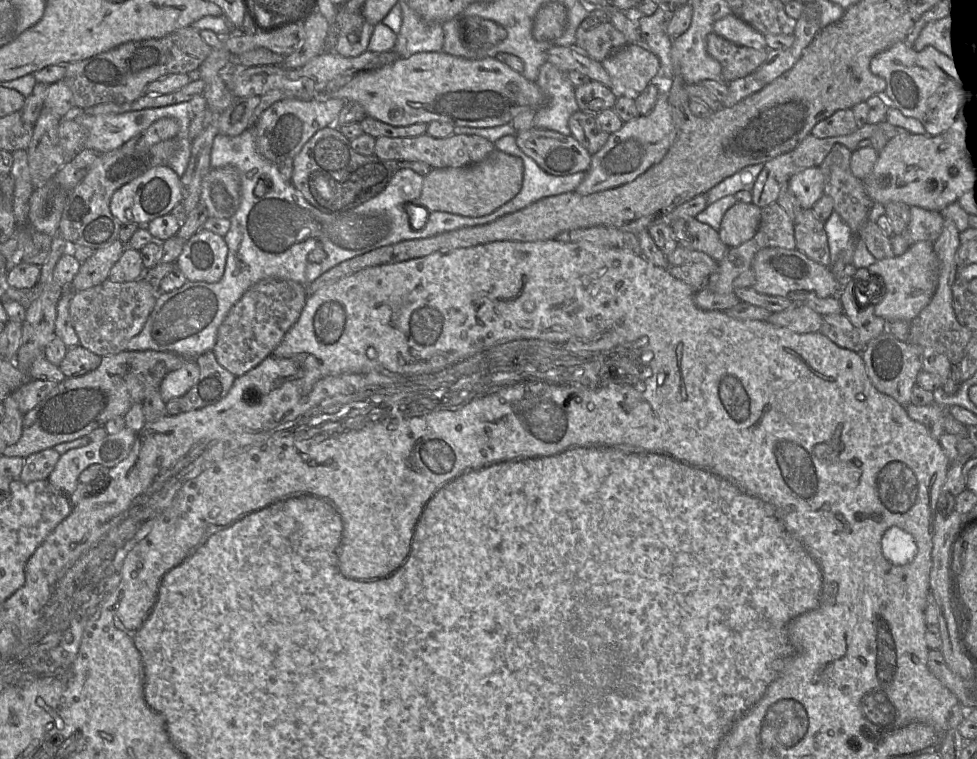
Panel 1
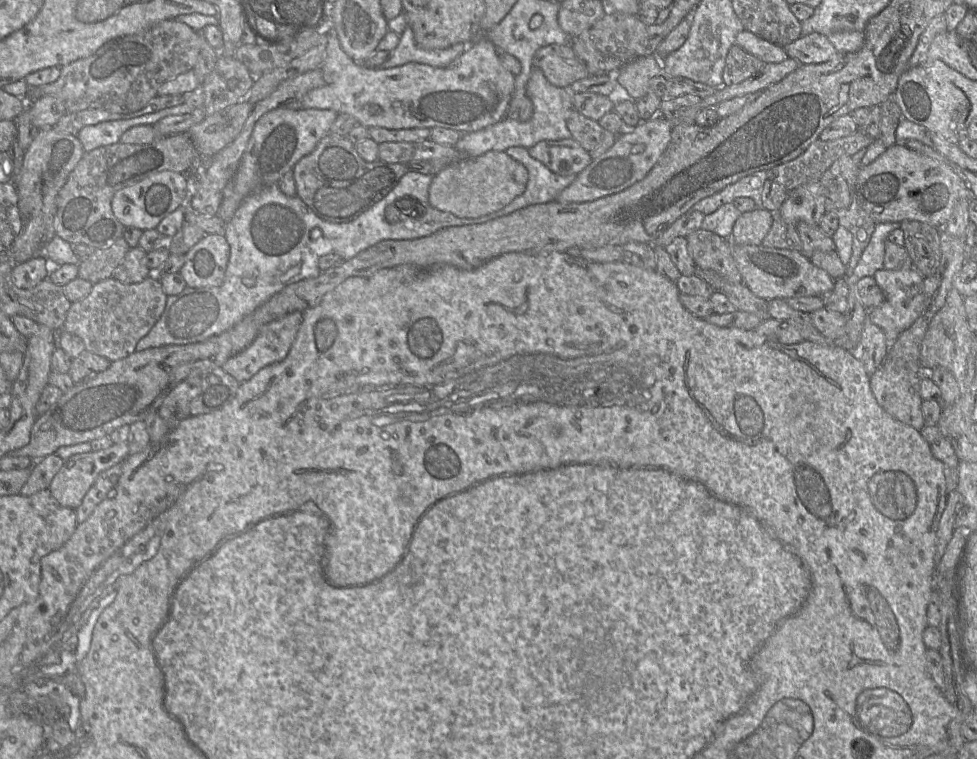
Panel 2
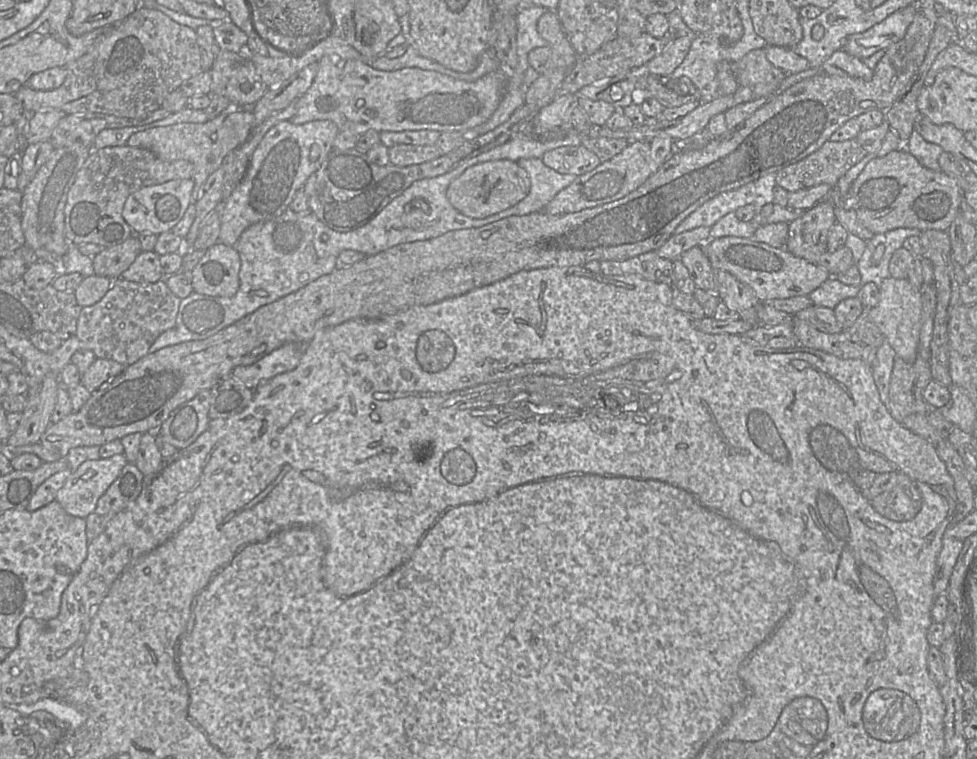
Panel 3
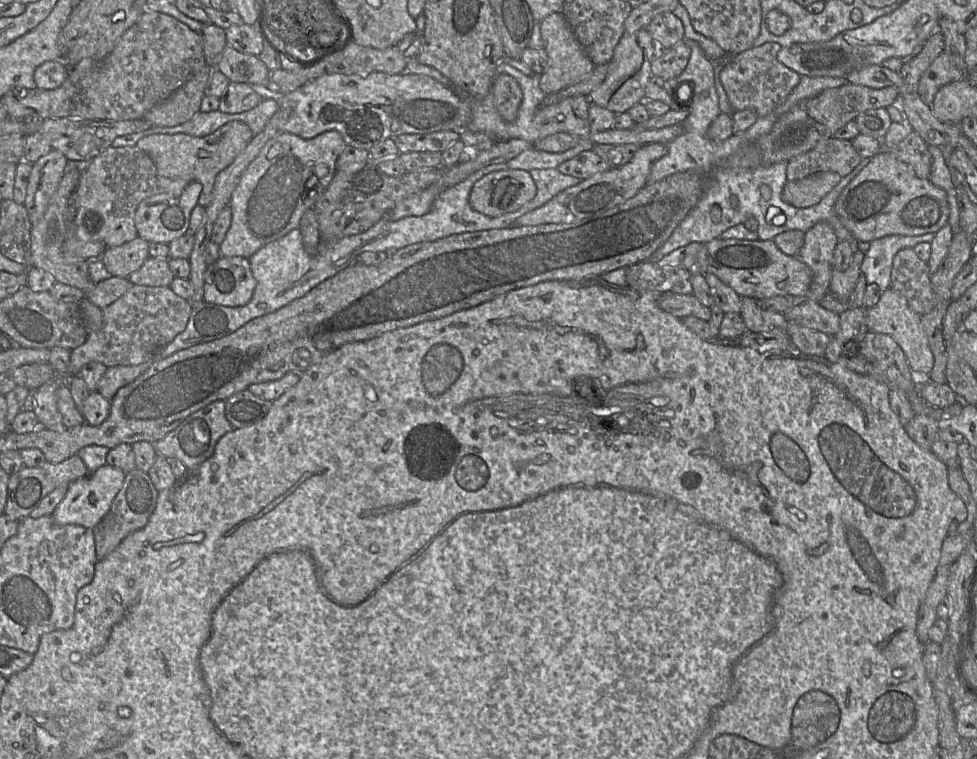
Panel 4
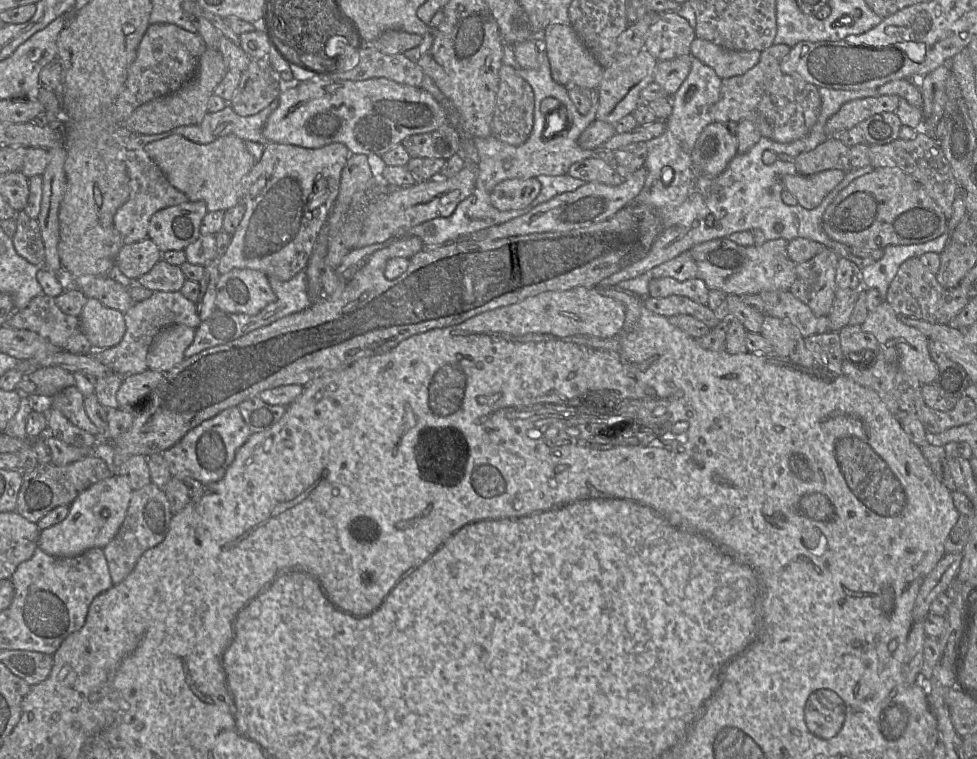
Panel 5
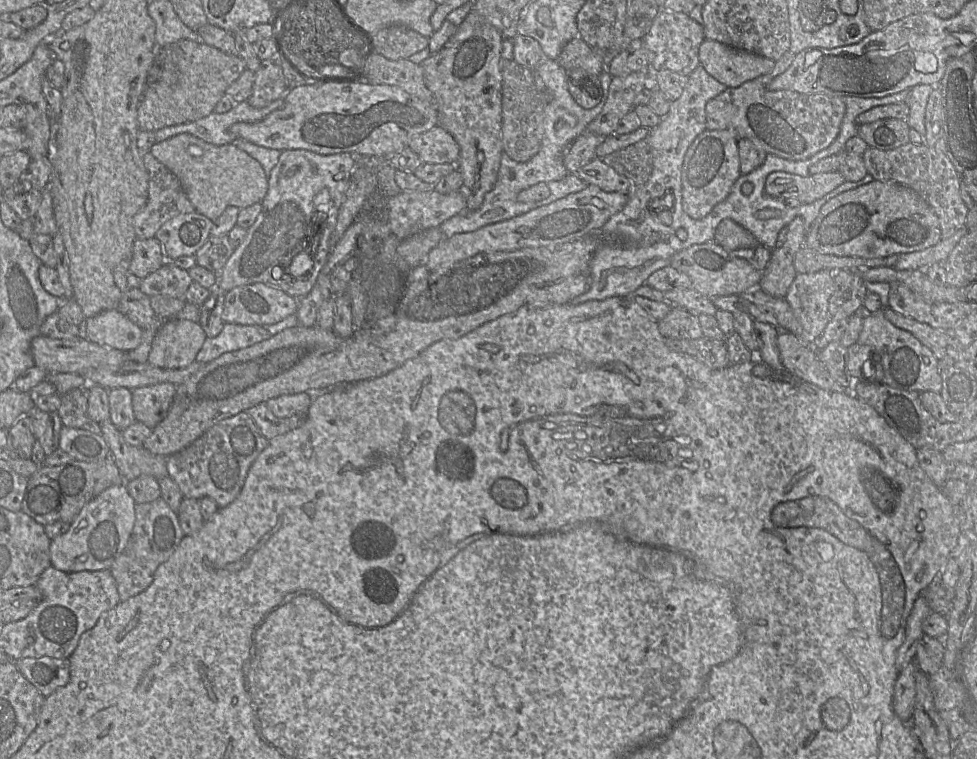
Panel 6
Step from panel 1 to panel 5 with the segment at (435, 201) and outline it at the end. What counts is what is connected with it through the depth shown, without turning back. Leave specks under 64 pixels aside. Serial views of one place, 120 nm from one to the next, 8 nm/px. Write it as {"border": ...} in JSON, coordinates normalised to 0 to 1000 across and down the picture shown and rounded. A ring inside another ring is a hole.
{"border":[[[549,235],[520,236],[507,245],[502,265],[512,278],[535,275],[549,262],[553,252],[554,242]]]}

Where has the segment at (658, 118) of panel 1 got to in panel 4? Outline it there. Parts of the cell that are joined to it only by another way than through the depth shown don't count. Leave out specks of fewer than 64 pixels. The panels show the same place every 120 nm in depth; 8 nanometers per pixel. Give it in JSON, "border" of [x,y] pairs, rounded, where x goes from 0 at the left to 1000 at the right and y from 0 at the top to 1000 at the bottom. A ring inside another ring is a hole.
{"border":[[[683,190],[656,191],[648,208],[636,220],[624,220],[592,242],[579,248],[552,274],[531,286],[524,298],[548,298],[563,294],[580,294],[608,286],[637,269],[650,258],[663,237],[668,216],[683,202]]]}

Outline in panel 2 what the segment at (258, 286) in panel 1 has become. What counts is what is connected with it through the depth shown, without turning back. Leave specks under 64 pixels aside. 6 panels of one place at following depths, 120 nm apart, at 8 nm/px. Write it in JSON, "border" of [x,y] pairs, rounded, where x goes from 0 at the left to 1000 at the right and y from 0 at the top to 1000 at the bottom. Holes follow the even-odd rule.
{"border":[[[302,410],[272,427],[252,460],[234,472],[226,485],[248,505],[269,484],[291,474],[302,448],[309,419],[310,411]]]}

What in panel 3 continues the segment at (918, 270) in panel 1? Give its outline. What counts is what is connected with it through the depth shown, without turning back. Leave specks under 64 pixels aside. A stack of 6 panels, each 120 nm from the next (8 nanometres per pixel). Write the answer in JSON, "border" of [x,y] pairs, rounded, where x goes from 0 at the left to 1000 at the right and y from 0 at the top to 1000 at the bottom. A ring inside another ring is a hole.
{"border":[[[910,364],[901,374],[900,398],[890,406],[889,419],[906,443],[917,468],[928,478],[936,478],[944,428],[944,389],[942,381],[926,368]]]}

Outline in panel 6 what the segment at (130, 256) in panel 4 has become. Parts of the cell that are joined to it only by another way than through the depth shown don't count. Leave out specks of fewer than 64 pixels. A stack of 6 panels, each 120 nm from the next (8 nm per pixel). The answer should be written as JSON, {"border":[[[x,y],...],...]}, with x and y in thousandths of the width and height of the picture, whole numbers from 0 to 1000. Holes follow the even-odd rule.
{"border":[[[160,314],[139,315],[136,321],[136,337],[133,358],[146,369],[153,361],[164,354],[172,344],[165,319]]]}

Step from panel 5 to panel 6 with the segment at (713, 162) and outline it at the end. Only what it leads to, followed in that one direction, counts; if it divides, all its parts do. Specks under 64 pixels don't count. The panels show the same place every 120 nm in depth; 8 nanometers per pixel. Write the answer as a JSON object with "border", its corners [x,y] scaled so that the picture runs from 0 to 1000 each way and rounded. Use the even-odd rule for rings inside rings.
{"border":[[[723,170],[711,182],[700,208],[699,277],[711,290],[720,289],[735,267],[744,261],[757,231],[755,183],[744,171]]]}

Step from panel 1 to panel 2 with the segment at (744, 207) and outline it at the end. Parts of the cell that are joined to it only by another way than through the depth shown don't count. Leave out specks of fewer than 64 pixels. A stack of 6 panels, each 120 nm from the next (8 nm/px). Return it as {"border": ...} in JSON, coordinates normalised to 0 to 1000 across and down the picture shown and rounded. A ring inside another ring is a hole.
{"border":[[[783,274],[758,281],[753,290],[747,315],[754,323],[779,323],[791,294],[791,281]]]}

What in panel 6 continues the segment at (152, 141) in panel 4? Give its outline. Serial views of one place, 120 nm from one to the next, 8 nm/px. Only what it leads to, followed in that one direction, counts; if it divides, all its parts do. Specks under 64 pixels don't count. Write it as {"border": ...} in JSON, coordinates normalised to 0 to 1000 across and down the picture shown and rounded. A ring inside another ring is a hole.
{"border":[[[188,175],[158,190],[154,195],[154,202],[181,232],[201,279],[217,291],[221,290],[234,271],[249,275],[261,267],[267,267],[273,256],[274,233],[267,216],[238,190],[221,192],[211,188],[195,177]]]}

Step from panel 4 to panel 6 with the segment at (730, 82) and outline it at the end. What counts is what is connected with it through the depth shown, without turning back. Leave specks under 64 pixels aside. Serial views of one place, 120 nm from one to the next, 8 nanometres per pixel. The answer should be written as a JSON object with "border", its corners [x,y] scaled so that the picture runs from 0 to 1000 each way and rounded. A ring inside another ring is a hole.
{"border":[[[806,67],[793,80],[791,92],[753,116],[744,117],[723,137],[723,170],[744,171],[754,183],[767,183],[785,203],[819,212],[825,211],[850,192],[857,182],[863,161],[866,138],[863,128],[833,123],[822,124],[812,119],[786,119],[785,111],[801,96],[813,80],[814,71]]]}

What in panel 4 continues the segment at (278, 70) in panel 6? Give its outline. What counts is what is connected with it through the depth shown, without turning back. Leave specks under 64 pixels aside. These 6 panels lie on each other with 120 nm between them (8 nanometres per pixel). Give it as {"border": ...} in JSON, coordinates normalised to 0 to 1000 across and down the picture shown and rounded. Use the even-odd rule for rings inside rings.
{"border":[[[236,108],[229,125],[224,129],[224,146],[242,150],[259,144],[270,129],[255,111]]]}

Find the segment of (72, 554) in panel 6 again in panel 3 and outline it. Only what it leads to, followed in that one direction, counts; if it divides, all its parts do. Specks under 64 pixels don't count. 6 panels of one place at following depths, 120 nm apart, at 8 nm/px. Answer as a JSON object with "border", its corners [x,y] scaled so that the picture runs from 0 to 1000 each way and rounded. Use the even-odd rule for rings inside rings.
{"border":[[[127,598],[85,609],[79,618],[72,619],[71,627],[58,648],[56,659],[69,676],[88,684],[97,672],[101,656],[118,634],[130,610]]]}

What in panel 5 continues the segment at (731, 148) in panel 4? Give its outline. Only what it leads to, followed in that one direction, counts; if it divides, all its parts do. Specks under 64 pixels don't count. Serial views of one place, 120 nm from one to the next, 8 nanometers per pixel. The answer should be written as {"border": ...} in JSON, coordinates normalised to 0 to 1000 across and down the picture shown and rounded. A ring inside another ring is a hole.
{"border":[[[708,75],[705,99],[687,128],[688,150],[681,159],[680,175],[661,187],[662,208],[659,219],[662,232],[656,253],[647,266],[668,274],[678,290],[679,303],[658,341],[619,366],[613,375],[632,377],[636,370],[663,360],[667,353],[705,331],[714,321],[770,302],[778,302],[785,318],[801,314],[808,319],[817,312],[835,318],[853,329],[859,339],[874,345],[880,354],[895,348],[897,344],[894,341],[878,339],[872,333],[869,324],[850,315],[841,300],[842,283],[847,271],[872,238],[893,227],[893,217],[867,227],[864,236],[841,267],[830,277],[801,266],[799,257],[802,246],[799,233],[817,229],[813,216],[814,208],[834,196],[847,182],[844,163],[864,136],[908,124],[899,123],[895,117],[856,119],[837,115],[841,133],[840,145],[827,178],[809,188],[798,188],[780,179],[763,203],[754,203],[744,221],[727,240],[723,253],[716,254],[712,252],[713,232],[708,221],[707,203],[719,171],[730,161],[727,144],[736,132],[738,111],[739,104],[729,90]],[[786,198],[795,204],[794,212],[789,217],[784,217],[780,212],[781,202]]]}

